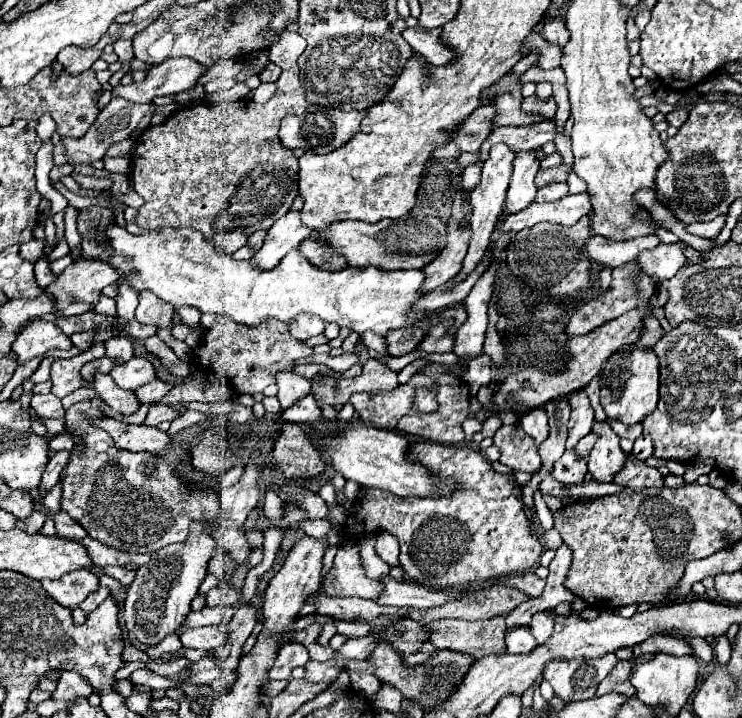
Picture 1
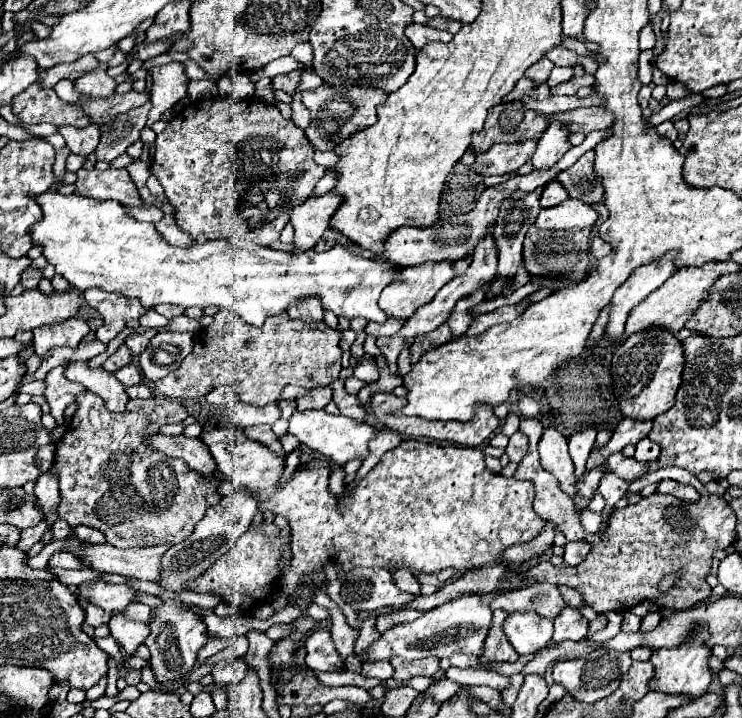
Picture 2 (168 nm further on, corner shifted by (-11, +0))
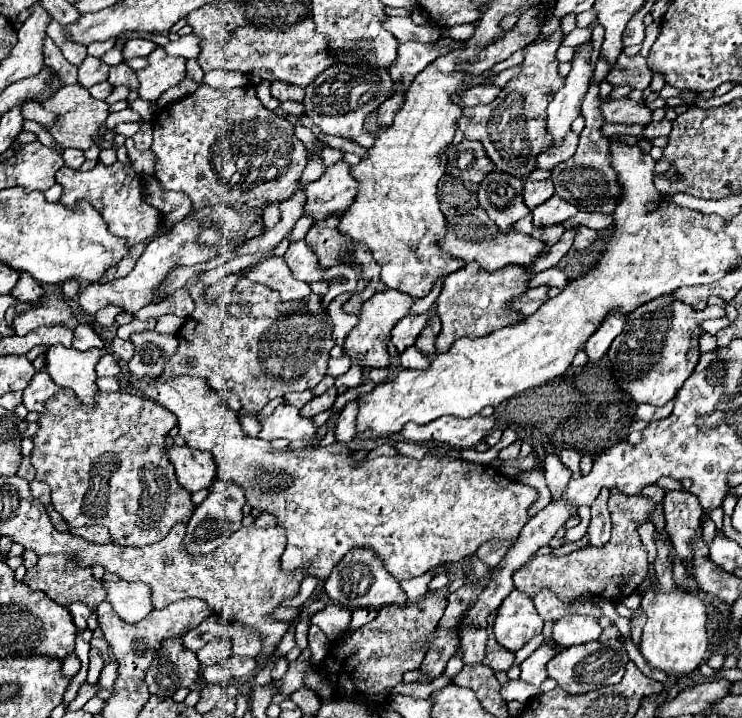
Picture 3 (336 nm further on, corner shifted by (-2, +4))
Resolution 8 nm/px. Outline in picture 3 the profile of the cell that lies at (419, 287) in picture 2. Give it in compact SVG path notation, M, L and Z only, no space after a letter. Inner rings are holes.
M386 290L386 292L376 292L370 300L366 300L362 304L362 312L360 312L360 322L356 324L356 328L352 328L352 332L348 334L342 350L344 356L348 356L350 360L354 360L360 368L372 370L372 368L386 368L390 364L390 354L386 352L386 338L390 338L390 330L394 328L394 324L404 318L410 312L414 298L410 298L408 294L402 294L398 290Z

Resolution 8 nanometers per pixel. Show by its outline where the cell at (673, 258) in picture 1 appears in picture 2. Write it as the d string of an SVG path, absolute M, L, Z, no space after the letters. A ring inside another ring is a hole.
M675 250L663 254L661 258L639 266L631 278L627 278L627 282L623 282L615 296L613 296L613 306L611 306L611 314L609 314L609 322L605 328L605 336L611 342L617 342L625 330L625 320L627 314L631 312L633 306L637 306L643 298L647 298L647 294L651 294L653 290L657 290L659 286L663 286L663 282L667 282L667 278L671 278L671 274L675 274L675 270L679 270L675 266Z

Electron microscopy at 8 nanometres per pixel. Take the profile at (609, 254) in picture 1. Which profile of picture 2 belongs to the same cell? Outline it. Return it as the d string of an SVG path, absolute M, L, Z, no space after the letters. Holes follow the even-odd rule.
M597 236L597 238L591 240L591 254L593 254L595 258L603 258L603 256L607 256L609 250L611 250L611 246L609 246L603 238Z

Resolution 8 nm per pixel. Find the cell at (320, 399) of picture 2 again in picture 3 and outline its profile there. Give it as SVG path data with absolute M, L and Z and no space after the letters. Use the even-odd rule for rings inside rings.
M330 388L326 394L314 398L312 402L308 402L308 404L300 410L300 414L306 416L306 418L314 418L316 414L330 410L332 404L334 404L334 400L336 400L336 396L338 396L338 390L336 390L336 388Z

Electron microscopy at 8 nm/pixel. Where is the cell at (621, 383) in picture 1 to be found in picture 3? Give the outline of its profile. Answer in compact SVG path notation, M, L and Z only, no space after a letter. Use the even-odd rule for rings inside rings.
M672 294L638 306L638 310L626 318L622 334L614 338L608 350L608 360L614 368L620 388L638 404L646 402L664 406L670 402L698 364L698 338L702 334L700 322L722 316L726 316L726 310L720 306L706 306L704 310L696 312L692 306L684 304Z

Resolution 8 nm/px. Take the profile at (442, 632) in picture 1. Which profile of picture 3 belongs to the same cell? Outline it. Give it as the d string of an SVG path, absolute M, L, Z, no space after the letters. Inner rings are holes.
M490 614L488 618L488 644L486 644L486 658L484 658L484 666L490 666L494 672L508 672L512 662L514 662L514 654L510 650L506 650L504 646L500 646L492 634L492 624L494 624L494 614Z

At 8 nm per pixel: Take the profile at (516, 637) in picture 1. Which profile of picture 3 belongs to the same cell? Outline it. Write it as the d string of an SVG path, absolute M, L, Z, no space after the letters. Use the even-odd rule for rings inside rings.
M512 590L496 612L494 636L510 652L518 652L542 628L544 622L538 618L534 602L520 590Z

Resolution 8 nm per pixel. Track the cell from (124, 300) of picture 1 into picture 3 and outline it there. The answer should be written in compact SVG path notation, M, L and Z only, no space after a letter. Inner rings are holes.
M172 314L160 316L160 318L158 318L156 330L158 330L158 332L164 332L164 334L178 334L178 330L182 328L182 322L184 322L182 318L172 316Z

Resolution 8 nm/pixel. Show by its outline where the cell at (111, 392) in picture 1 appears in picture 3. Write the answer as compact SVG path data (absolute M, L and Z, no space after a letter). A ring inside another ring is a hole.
M52 346L46 352L46 372L58 386L74 390L80 402L94 402L92 398L98 392L94 366L102 354L102 350L80 352L74 348Z

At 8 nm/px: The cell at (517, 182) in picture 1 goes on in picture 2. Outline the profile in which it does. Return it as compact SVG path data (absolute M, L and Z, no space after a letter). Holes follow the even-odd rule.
M553 122L537 142L537 150L531 158L533 168L543 170L553 166L565 154L565 150L571 148L567 140L569 140L567 130L563 130L563 126L559 126L557 122Z

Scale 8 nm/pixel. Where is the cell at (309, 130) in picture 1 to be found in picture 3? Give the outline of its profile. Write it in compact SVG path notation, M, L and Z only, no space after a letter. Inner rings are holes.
M336 62L330 68L326 68L314 84L306 86L306 98L304 98L304 112L314 120L314 124L332 136L342 138L354 138L360 146L370 148L374 146L374 136L364 128L366 116L376 110L384 100L388 100L392 92L392 78L386 68L368 64L368 62Z

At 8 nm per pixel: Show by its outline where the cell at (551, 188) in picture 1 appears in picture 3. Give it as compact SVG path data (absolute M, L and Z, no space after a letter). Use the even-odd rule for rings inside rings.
M544 180L544 182L524 182L524 204L532 210L536 208L538 204L546 202L550 196L554 196L554 186L550 180Z

